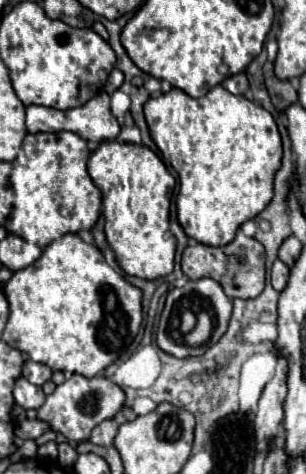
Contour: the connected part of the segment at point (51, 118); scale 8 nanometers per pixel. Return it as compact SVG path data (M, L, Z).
M101 91L93 99L89 99L85 105L69 109L69 111L29 105L27 107L27 133L41 133L41 131L73 131L73 133L77 133L85 141L103 143L103 141L113 141L119 135L121 125L115 119L115 115L111 113L109 95L105 91Z

